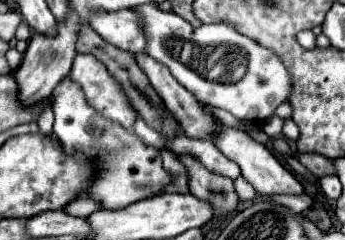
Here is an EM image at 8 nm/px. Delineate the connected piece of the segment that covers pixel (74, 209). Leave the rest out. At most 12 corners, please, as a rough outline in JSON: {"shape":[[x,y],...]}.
{"shape":[[94,197],[72,201],[66,211],[74,217],[88,217],[100,209]]}

